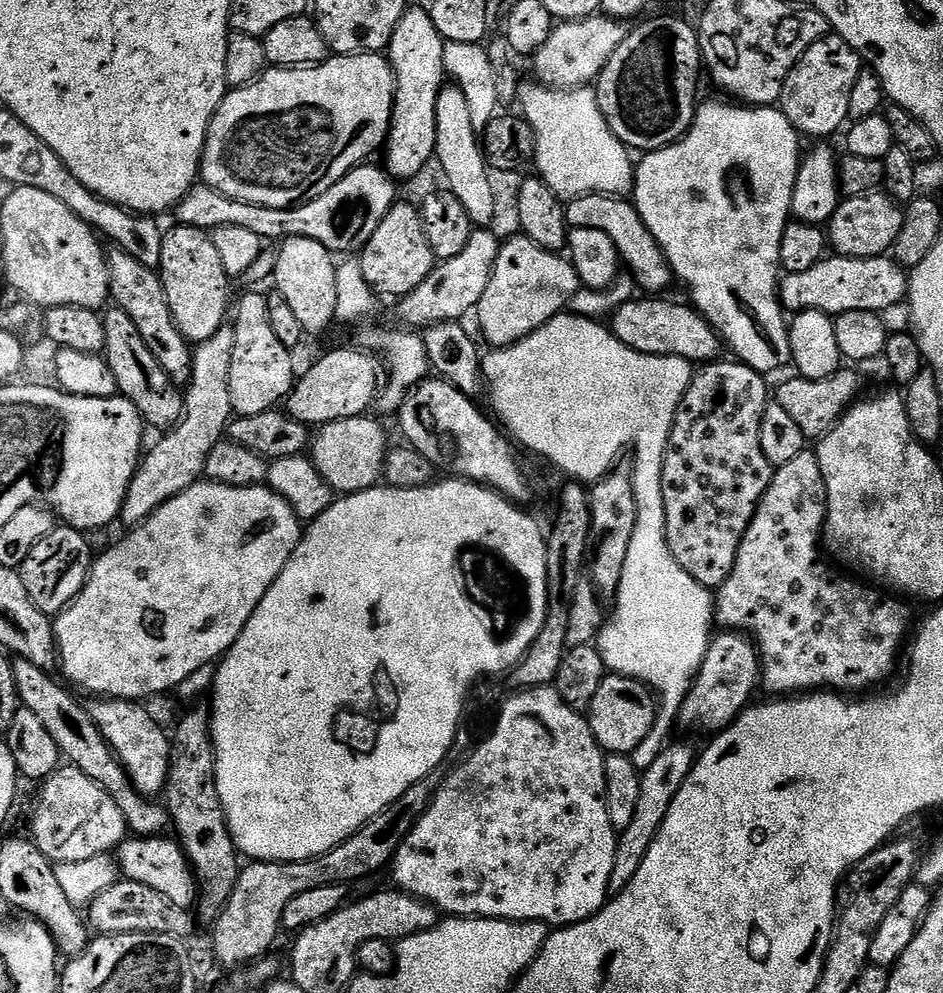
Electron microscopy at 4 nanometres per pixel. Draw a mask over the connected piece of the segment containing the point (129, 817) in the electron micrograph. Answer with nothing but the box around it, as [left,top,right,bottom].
[14,659,170,836]

